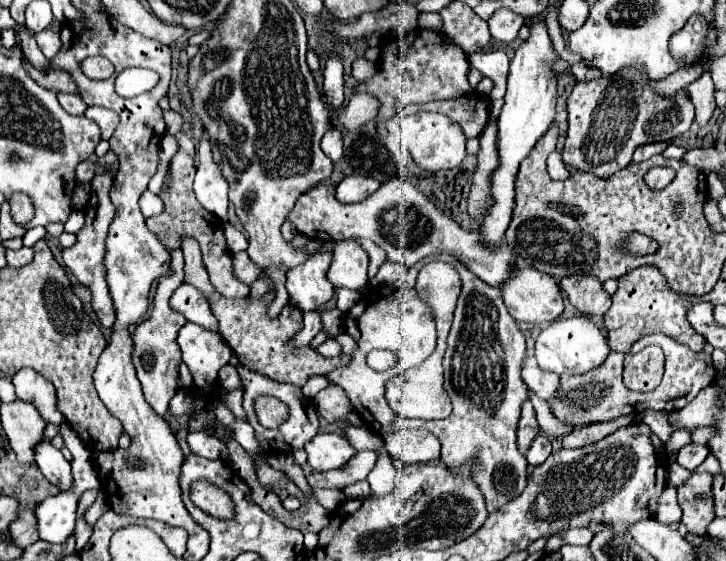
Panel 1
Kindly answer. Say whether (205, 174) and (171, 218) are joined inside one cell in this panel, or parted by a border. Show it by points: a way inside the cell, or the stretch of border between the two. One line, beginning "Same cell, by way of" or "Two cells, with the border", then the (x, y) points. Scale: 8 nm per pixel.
Two cells, with the border (197, 143), (197, 163), (193, 190), (199, 204), (212, 217)

